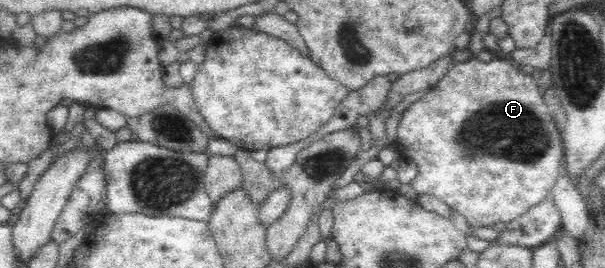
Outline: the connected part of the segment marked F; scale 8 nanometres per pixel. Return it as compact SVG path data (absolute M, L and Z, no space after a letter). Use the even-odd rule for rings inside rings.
M472 58L463 62L454 62L436 85L426 90L425 94L420 93L418 100L402 112L397 126L397 136L393 144L394 149L401 157L416 163L417 174L411 181L411 185L417 194L429 194L430 196L438 197L438 200L441 200L452 210L456 210L460 216L463 216L469 226L477 228L480 226L492 226L495 222L504 222L506 224L522 216L527 210L551 196L552 187L558 178L559 162L562 159L561 156L564 150L562 135L557 131L557 128L558 124L549 114L548 104L545 103L543 96L540 95L536 80L532 75L524 74L510 60L496 58L480 62L478 59Z

